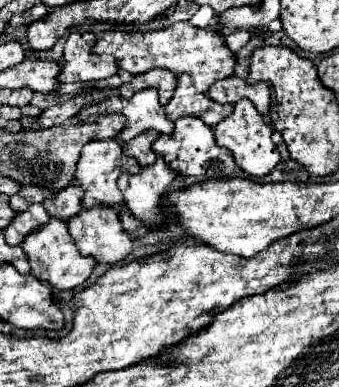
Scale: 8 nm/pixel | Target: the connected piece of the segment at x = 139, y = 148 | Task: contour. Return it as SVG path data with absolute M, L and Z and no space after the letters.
M141 133L141 137L135 137L129 143L121 143L119 141L119 145L121 145L121 149L123 149L125 155L137 159L137 163L141 167L147 167L147 165L153 165L155 159L157 159L157 155L151 149L151 143L157 139L157 135L159 133Z

